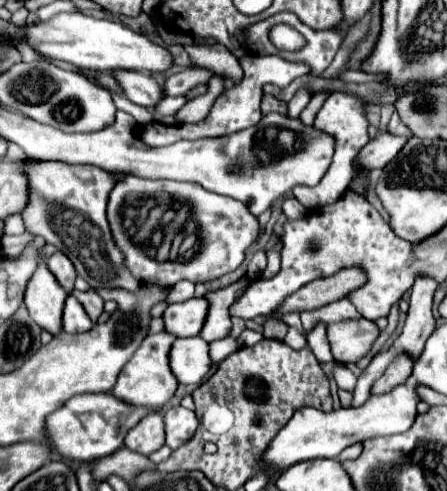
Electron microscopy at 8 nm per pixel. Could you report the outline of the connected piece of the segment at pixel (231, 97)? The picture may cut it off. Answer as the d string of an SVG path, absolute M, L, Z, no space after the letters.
M244 55L240 59L240 67L244 69L244 77L242 83L238 83L234 89L224 91L212 105L212 111L208 113L206 119L198 121L198 123L184 123L184 125L162 125L162 123L148 123L144 127L140 127L142 131L138 133L138 137L150 145L150 147L164 147L164 145L172 145L176 141L182 139L200 139L200 137L222 137L222 135L232 135L240 129L252 127L260 121L262 113L260 113L260 91L264 87L264 83L276 83L276 85L286 85L296 77L302 77L308 73L308 67L304 67L304 63L288 63L284 59L280 59L278 55L268 55L268 57L260 57L260 55Z

